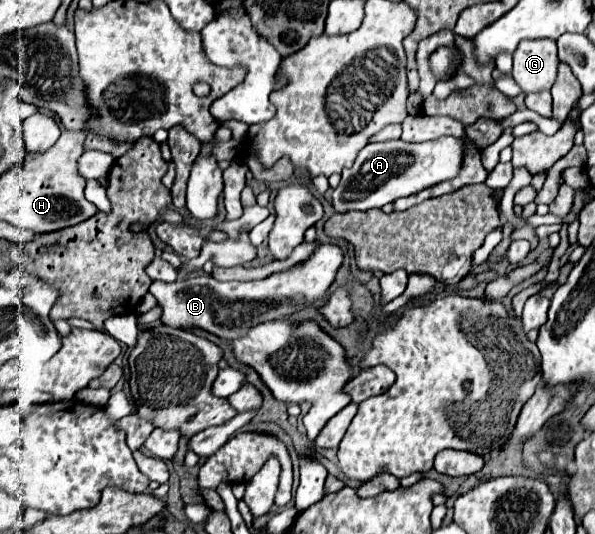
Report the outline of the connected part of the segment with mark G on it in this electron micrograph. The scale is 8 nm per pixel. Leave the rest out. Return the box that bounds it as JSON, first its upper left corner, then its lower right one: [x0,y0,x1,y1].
[513,39,557,91]

